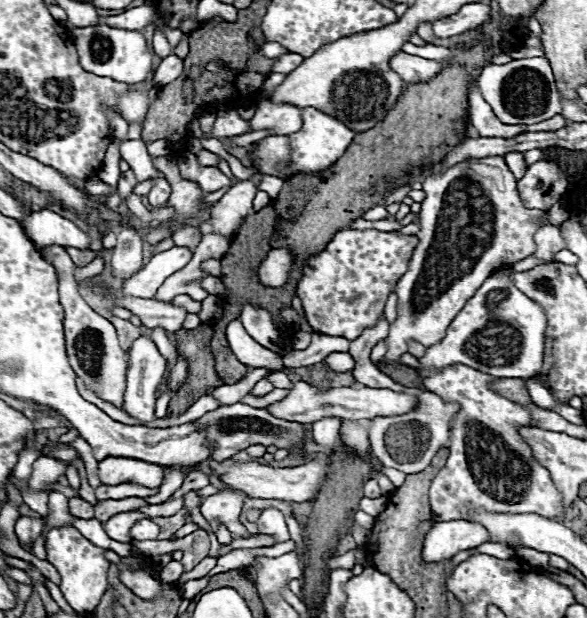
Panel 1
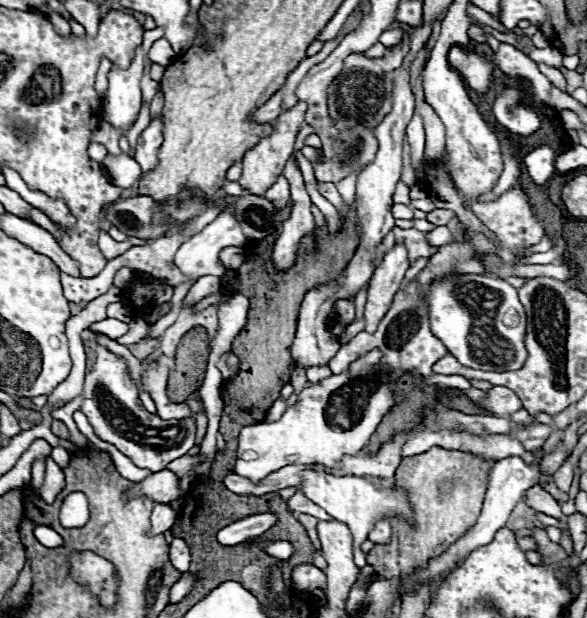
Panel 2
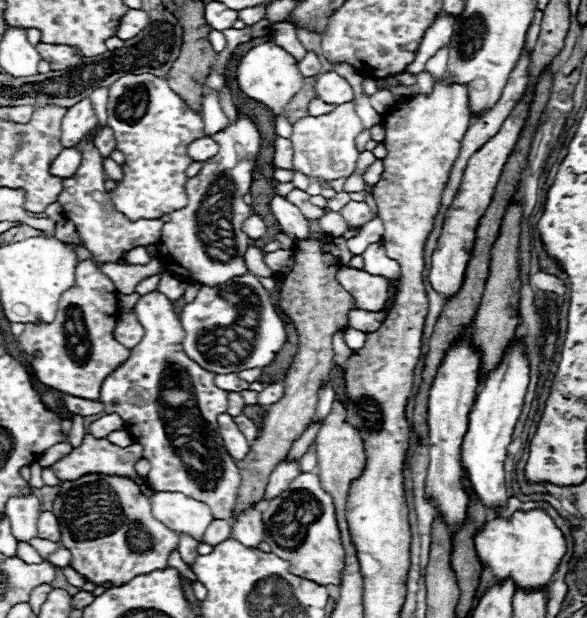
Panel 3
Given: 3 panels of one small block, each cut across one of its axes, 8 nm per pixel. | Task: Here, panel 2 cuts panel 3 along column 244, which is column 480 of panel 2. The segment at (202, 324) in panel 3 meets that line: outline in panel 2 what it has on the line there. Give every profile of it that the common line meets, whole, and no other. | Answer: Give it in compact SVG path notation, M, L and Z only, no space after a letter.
M456 274L422 284L420 296L428 306L432 334L462 366L494 372L522 368L526 360L526 312L518 300L518 290L508 282L486 274Z

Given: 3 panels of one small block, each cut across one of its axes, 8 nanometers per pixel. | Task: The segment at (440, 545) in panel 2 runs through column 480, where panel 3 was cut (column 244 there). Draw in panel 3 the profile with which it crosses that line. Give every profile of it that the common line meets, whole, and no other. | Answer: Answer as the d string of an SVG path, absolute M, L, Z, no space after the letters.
M310 220L310 230L320 238L296 240L294 242L294 270L284 278L280 290L280 310L292 318L298 332L298 354L294 356L292 366L284 378L284 396L272 404L262 422L262 434L250 446L250 452L236 466L240 468L242 484L238 492L236 510L244 510L248 504L258 504L264 498L268 476L272 468L288 454L292 442L308 428L316 414L318 406L318 390L330 380L330 370L334 368L334 350L332 350L332 334L336 330L348 328L348 310L356 308L352 296L338 284L336 272L340 268L338 258L330 252L324 252L322 242L328 234L322 232L318 220Z

